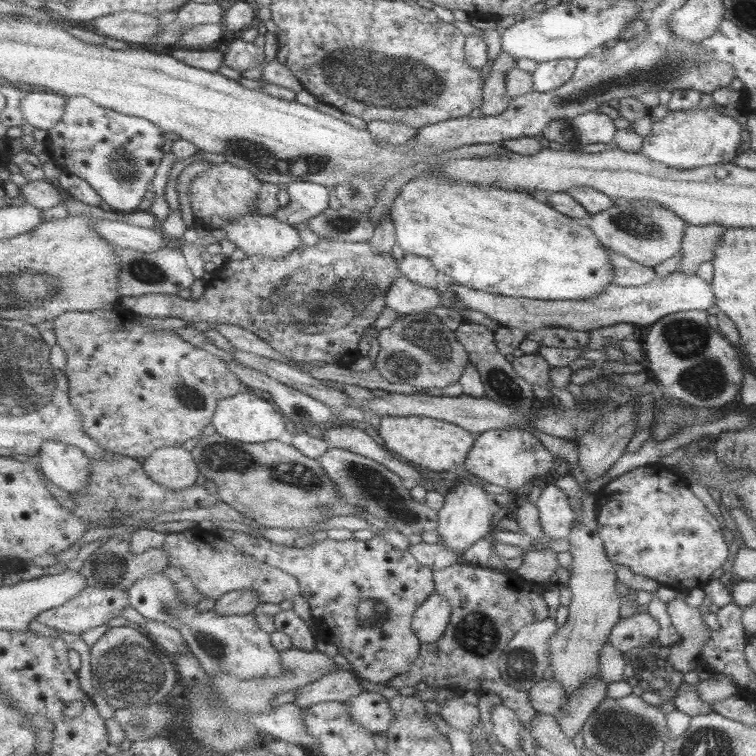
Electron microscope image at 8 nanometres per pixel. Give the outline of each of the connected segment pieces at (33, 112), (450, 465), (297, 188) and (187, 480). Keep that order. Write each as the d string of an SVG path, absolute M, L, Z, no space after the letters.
M34 89L23 100L23 111L31 125L49 131L66 116L68 101L69 97L61 94Z
M386 416L378 429L387 449L435 472L466 470L466 461L473 452L478 435L461 425L428 416Z
M300 181L289 184L291 200L281 207L275 218L282 222L300 226L311 218L324 214L330 208L330 192L326 186L316 182Z
M176 446L155 451L145 462L145 470L161 485L178 491L193 487L201 473L193 452Z

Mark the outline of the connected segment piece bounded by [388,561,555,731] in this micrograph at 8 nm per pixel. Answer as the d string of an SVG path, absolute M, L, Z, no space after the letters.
M459 562L444 570L435 570L437 592L446 596L453 604L453 619L449 630L437 643L425 643L421 650L420 658L406 675L398 676L388 683L394 688L416 687L420 681L433 687L460 686L466 690L472 690L481 696L487 692L494 692L502 698L502 702L518 713L521 721L528 731L533 728L537 708L533 705L529 691L514 688L503 677L500 661L502 654L515 639L515 636L529 624L543 620L550 620L554 616L554 607L550 608L547 602L547 583L534 583L526 580L518 574L518 571L496 571L495 568L480 567L468 562Z

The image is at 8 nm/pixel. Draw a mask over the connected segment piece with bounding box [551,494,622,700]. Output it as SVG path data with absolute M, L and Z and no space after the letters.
M586 494L583 498L583 517L582 522L573 528L573 532L569 537L571 549L569 552L573 555L573 563L571 570L571 586L573 592L573 601L570 608L570 615L568 621L559 629L551 640L552 651L552 668L554 668L554 679L559 680L566 691L569 692L567 700L572 695L577 695L582 687L585 687L588 680L593 679L594 676L600 674L600 658L601 648L613 630L612 626L616 626L621 616L621 596L616 589L617 577L612 567L611 560L608 553L605 551L604 539L600 536L600 526L597 524L597 511L596 511L596 496L594 494Z

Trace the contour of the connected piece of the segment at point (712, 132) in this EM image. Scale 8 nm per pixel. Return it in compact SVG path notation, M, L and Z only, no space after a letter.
M718 109L669 111L651 127L651 132L643 137L640 153L655 163L678 170L732 163L747 141L743 126Z

